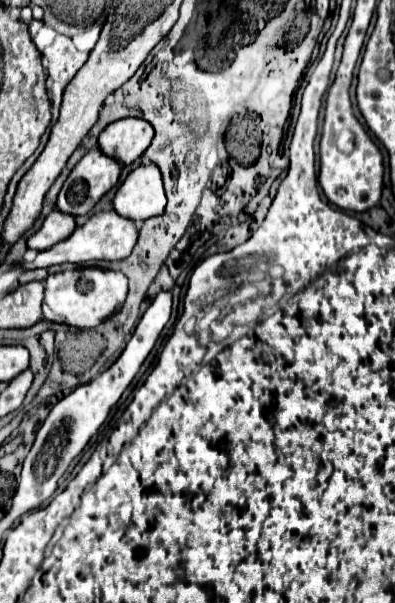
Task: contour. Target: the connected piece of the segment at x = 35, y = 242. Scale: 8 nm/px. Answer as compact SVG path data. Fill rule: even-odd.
M54 210L46 216L42 228L28 238L28 248L34 248L34 250L46 250L62 240L66 240L72 232L76 230L76 222L70 214L64 214L60 210Z

